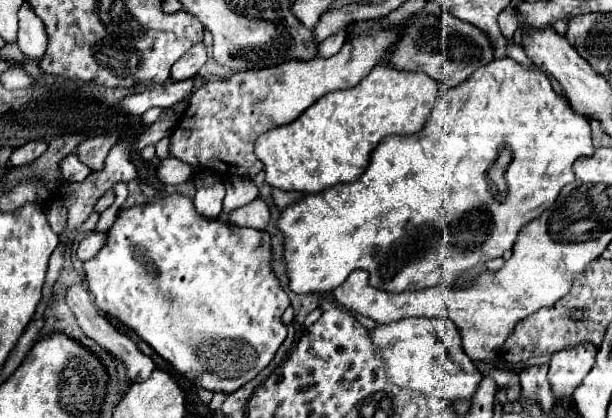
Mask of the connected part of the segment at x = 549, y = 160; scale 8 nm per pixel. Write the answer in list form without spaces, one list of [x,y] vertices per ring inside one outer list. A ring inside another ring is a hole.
[[[499,58],[493,60],[491,64],[485,64],[485,68],[479,68],[477,72],[473,72],[473,76],[469,80],[465,80],[463,84],[459,84],[457,88],[449,88],[445,90],[443,96],[439,96],[437,106],[433,108],[427,126],[413,134],[413,136],[387,136],[381,140],[379,148],[373,150],[373,160],[369,162],[367,170],[363,172],[363,176],[355,182],[349,184],[337,184],[329,190],[323,190],[319,194],[309,194],[297,202],[293,202],[291,206],[283,208],[277,220],[277,228],[283,234],[283,258],[285,258],[285,270],[289,276],[289,288],[295,294],[309,294],[309,292],[333,292],[341,282],[345,282],[345,278],[357,270],[363,268],[369,272],[369,284],[373,288],[379,290],[387,290],[387,292],[403,292],[403,290],[421,290],[421,288],[429,288],[435,286],[443,280],[453,280],[457,278],[463,270],[475,266],[475,264],[483,264],[491,258],[503,256],[505,250],[513,248],[513,242],[519,234],[519,230],[529,224],[533,218],[541,216],[543,210],[547,210],[559,196],[561,188],[569,182],[575,180],[573,174],[573,162],[581,156],[591,156],[595,152],[593,144],[591,144],[591,128],[589,128],[589,118],[577,114],[569,102],[565,98],[561,98],[559,94],[553,92],[549,78],[545,76],[545,72],[533,72],[527,70],[525,66],[513,62],[511,58]],[[501,148],[509,148],[511,150],[511,164],[507,168],[505,180],[507,180],[507,190],[505,190],[505,200],[503,196],[499,198],[497,194],[493,194],[493,190],[489,190],[491,182],[487,178],[487,170],[489,166],[497,160]]]

